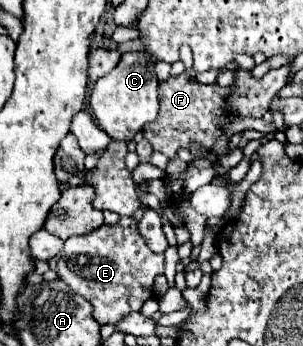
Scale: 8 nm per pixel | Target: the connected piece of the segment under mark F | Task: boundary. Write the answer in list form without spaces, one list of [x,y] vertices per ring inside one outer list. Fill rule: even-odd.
[[[189,74],[171,76],[167,82],[159,84],[159,116],[157,122],[151,122],[145,126],[143,136],[151,142],[153,150],[165,154],[167,158],[177,156],[177,150],[187,150],[193,142],[201,144],[203,148],[211,150],[213,142],[225,132],[227,136],[233,136],[235,132],[243,130],[267,130],[267,124],[263,120],[251,120],[251,118],[237,118],[237,116],[225,116],[225,96],[229,94],[229,88],[221,88],[217,84],[201,84]],[[217,122],[223,122],[223,130],[217,128]]]

